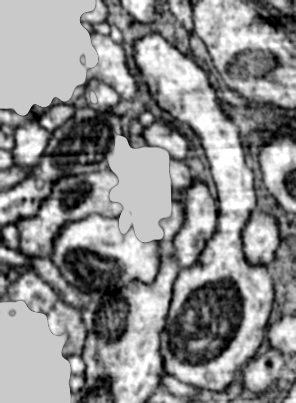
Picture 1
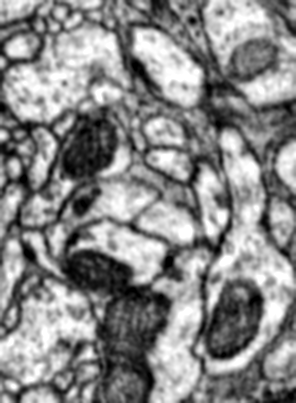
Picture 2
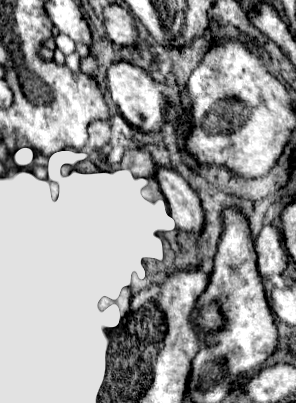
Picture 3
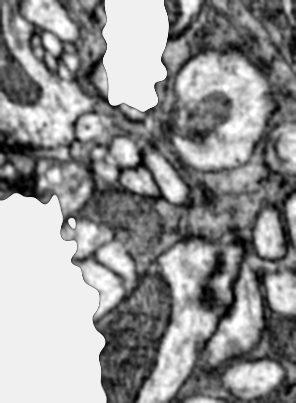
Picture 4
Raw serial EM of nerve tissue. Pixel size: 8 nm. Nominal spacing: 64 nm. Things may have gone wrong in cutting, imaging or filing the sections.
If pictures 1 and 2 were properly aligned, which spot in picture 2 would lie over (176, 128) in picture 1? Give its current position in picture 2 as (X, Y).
(183, 122)

